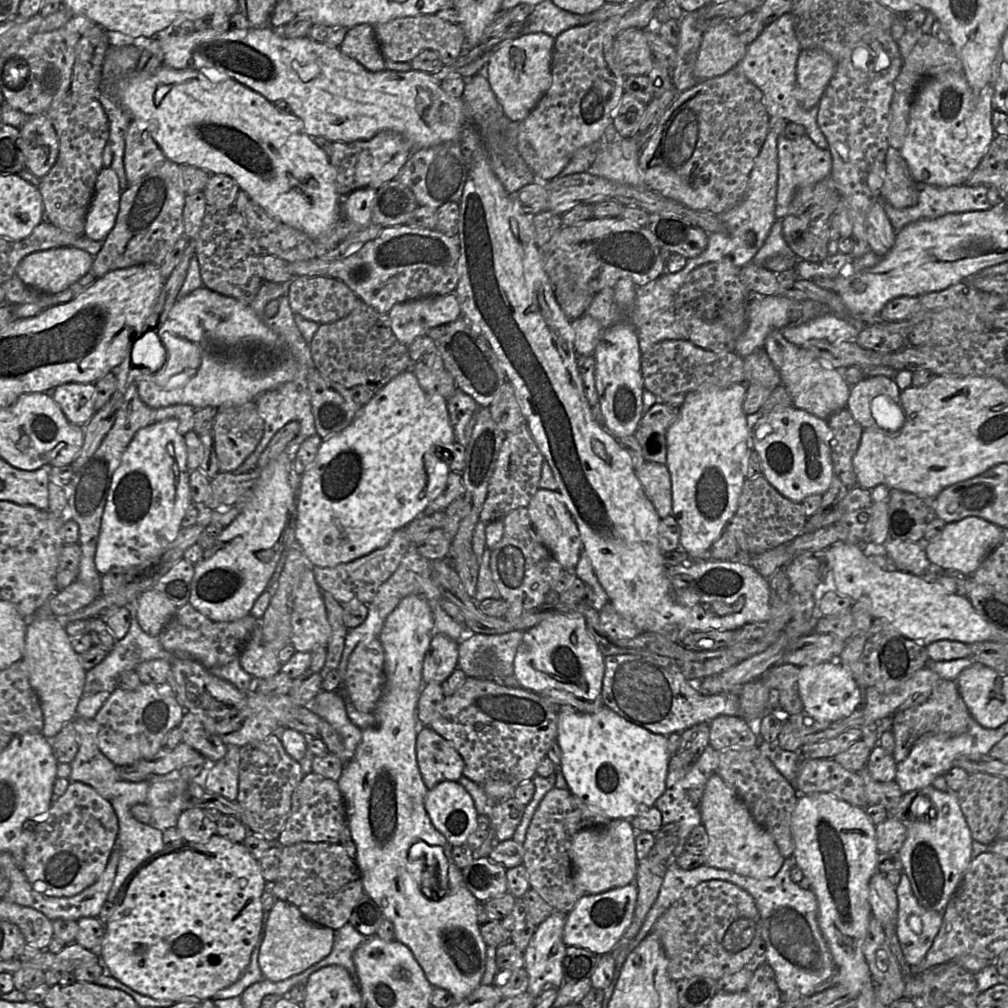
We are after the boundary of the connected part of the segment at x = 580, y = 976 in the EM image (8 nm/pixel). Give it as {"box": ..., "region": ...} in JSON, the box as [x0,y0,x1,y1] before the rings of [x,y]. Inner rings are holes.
{"box":[562,946,598,984],"region":[[[567,946],[562,963],[563,982],[576,984],[590,979],[595,971],[598,955],[575,946]]]}

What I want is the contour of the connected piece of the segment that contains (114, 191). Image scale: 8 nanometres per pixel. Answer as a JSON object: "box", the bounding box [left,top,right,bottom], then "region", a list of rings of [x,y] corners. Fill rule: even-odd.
{"box":[85,168,121,242],"region":[[[103,168],[97,177],[94,196],[86,215],[85,237],[104,242],[115,225],[121,195],[116,173],[111,168]]]}

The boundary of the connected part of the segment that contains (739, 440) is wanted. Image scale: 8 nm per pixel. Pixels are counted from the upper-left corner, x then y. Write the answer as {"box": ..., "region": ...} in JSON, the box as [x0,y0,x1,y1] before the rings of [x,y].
{"box":[667,384,751,561],"region":[[[747,384],[721,388],[703,386],[686,394],[678,419],[667,431],[667,462],[672,482],[672,515],[680,529],[680,548],[692,561],[708,558],[713,543],[722,535],[737,511],[746,481],[751,450],[751,418],[743,411]]]}

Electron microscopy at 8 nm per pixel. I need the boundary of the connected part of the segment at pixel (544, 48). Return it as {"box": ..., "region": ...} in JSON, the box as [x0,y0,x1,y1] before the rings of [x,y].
{"box":[484,33,555,122],"region":[[[531,33],[500,47],[490,58],[484,73],[504,115],[512,122],[522,122],[535,108],[552,84],[552,58],[555,38]]]}

